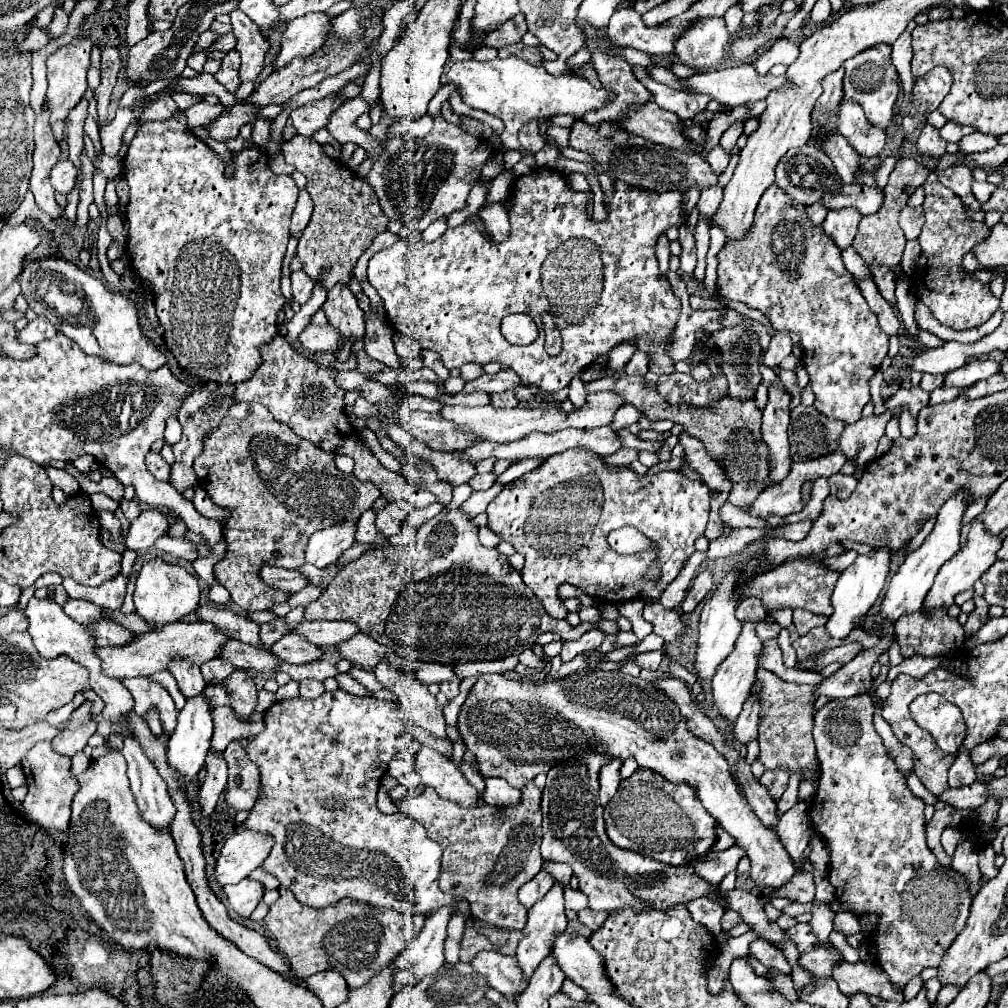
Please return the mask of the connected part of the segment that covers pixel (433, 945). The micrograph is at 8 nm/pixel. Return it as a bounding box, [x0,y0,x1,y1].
[392,907,452,993]

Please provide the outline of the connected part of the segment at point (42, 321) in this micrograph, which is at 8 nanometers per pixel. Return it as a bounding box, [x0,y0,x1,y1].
[16,315,50,345]

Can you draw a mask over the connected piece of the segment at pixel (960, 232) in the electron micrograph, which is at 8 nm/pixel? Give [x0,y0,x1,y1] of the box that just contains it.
[912,183,1000,329]

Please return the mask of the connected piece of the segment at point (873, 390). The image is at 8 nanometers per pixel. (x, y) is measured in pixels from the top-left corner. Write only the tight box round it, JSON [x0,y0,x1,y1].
[869,369,884,415]

